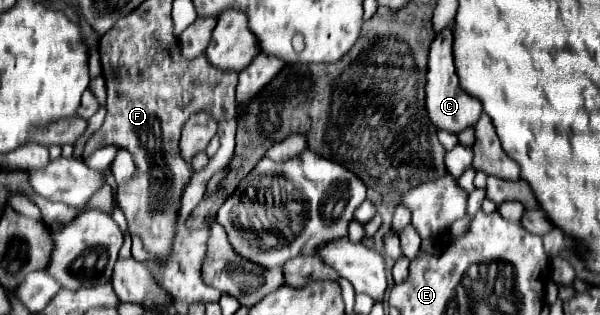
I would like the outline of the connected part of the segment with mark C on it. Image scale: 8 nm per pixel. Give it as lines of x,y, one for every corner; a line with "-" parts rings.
446,27
436,35
432,41
430,53
428,53
428,75
426,75
426,111
430,121
448,133
460,133
466,127
472,127
480,115
482,115
482,103
468,95
460,83
458,75
454,71
454,61
452,61
452,29

